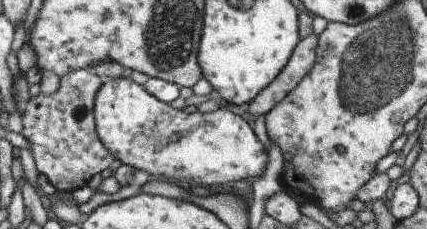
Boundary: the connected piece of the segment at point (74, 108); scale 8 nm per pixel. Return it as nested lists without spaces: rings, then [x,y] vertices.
[[[88,69],[71,70],[58,78],[59,88],[49,96],[29,97],[23,106],[21,134],[29,144],[33,164],[45,187],[57,192],[73,192],[85,187],[95,174],[111,166],[114,158],[99,142],[92,115],[93,99],[103,82]]]

